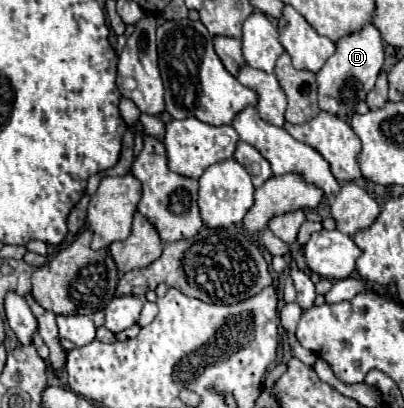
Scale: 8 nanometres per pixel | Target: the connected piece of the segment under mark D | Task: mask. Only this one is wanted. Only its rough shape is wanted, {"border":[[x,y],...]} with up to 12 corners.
{"border":[[376,26],[344,36],[316,74],[320,110],[352,116],[374,88]]}

